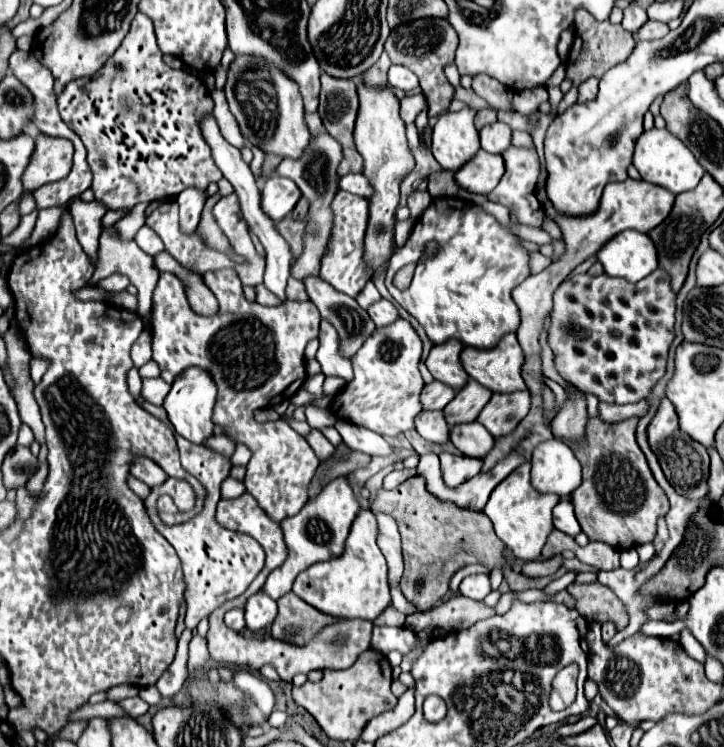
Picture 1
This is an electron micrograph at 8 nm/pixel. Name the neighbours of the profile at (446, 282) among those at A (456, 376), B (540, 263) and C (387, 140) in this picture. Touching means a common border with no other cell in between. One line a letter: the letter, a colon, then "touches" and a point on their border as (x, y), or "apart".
A: touches (450, 339)
B: touches (529, 264)
C: touches (391, 254)

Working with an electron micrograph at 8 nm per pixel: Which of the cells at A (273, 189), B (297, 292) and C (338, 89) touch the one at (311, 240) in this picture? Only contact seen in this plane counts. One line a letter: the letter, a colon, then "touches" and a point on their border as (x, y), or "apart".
A: touches (290, 179)
B: touches (296, 278)
C: touches (335, 139)

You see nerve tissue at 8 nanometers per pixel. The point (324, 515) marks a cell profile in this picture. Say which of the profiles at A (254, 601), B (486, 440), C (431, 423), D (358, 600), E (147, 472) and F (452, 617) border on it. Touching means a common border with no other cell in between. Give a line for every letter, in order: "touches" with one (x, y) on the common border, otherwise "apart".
A: touches (269, 595)
B: apart
C: apart
D: touches (329, 558)
E: apart
F: apart

